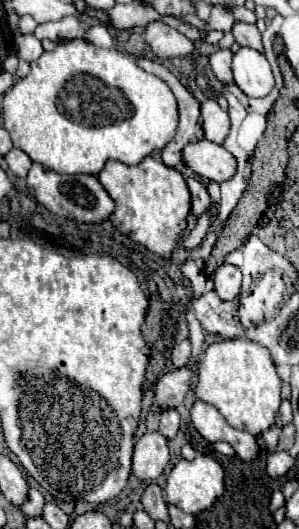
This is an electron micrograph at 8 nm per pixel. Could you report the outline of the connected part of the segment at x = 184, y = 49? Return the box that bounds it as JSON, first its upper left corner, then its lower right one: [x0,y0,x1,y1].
[144,22,192,58]

